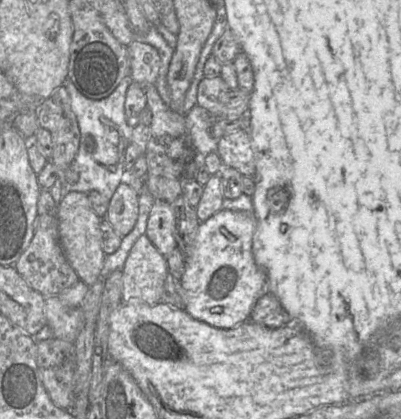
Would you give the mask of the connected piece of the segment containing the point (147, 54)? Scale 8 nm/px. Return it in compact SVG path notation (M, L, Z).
M133 40L127 46L130 76L140 86L155 84L161 60L155 47L140 40Z

